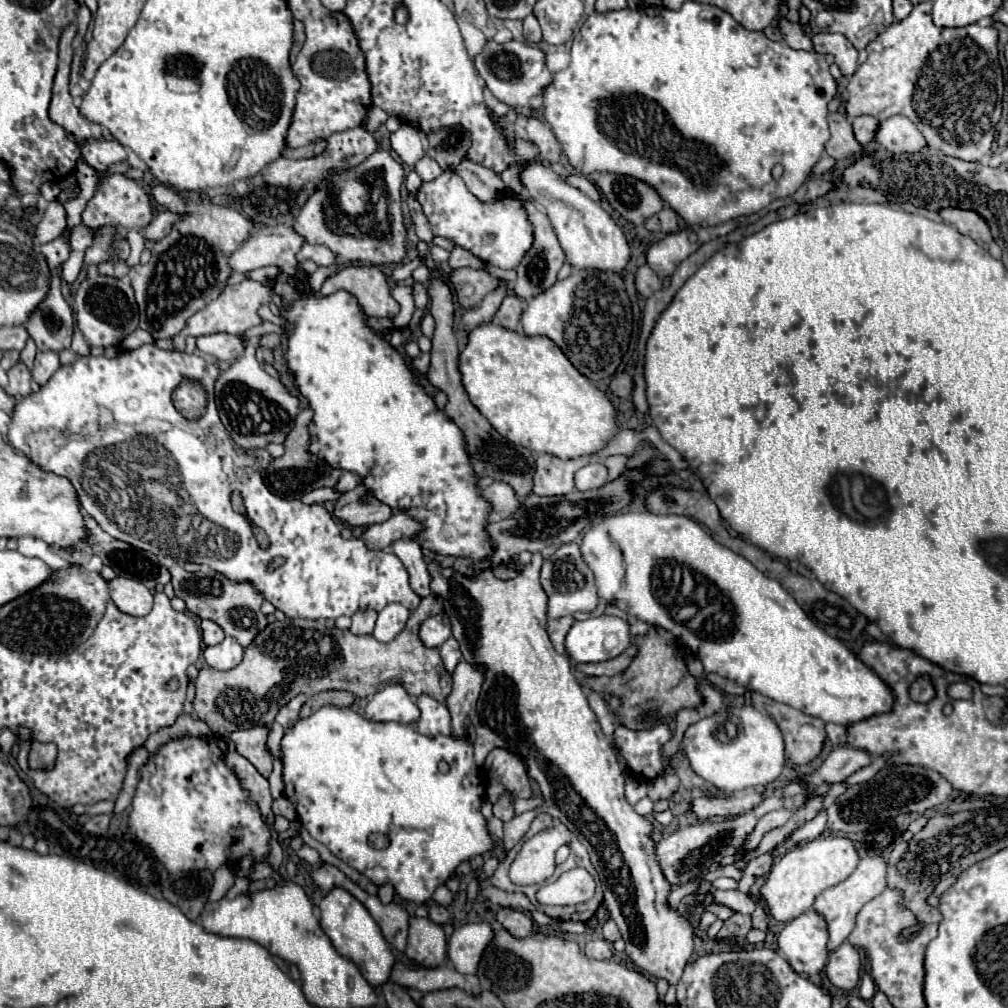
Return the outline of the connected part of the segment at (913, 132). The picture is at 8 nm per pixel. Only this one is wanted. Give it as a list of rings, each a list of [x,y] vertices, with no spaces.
[[[891,116],[879,122],[875,140],[889,152],[919,152],[927,148],[921,132],[905,116]]]

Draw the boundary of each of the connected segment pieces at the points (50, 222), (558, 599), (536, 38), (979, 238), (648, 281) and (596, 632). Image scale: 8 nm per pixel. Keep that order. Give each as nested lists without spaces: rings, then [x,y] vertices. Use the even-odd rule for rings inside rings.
[[[49,202],[41,222],[35,226],[33,246],[39,248],[41,244],[47,244],[47,242],[59,238],[63,228],[65,228],[65,210],[63,210],[61,202]]]
[[[575,542],[559,546],[557,552],[549,560],[543,562],[541,586],[543,586],[545,594],[549,596],[549,606],[547,606],[549,618],[561,618],[561,616],[567,616],[573,612],[593,612],[599,604],[593,572],[581,558],[581,550]]]
[[[533,14],[523,20],[523,36],[529,44],[539,44],[541,42],[541,26],[539,26],[539,22]]]
[[[945,208],[939,214],[947,224],[955,226],[961,234],[973,238],[975,242],[989,244],[993,240],[987,222],[977,212],[967,212],[967,210],[959,210],[959,208]]]
[[[639,266],[635,272],[635,288],[643,298],[649,298],[653,292],[661,290],[661,280],[647,266]]]
[[[591,616],[575,622],[565,638],[567,654],[575,662],[603,662],[629,646],[629,624],[617,616]]]

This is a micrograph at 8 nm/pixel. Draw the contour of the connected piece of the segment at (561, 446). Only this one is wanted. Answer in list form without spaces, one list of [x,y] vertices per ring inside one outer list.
[[[493,322],[479,324],[469,332],[467,344],[459,354],[459,372],[471,404],[489,420],[489,424],[509,442],[531,448],[533,452],[547,452],[569,460],[597,452],[617,432],[613,404],[575,370],[559,346],[547,336],[527,336]]]

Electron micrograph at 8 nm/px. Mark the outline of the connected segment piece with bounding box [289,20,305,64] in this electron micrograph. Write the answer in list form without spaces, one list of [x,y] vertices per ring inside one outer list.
[[[295,20],[295,22],[293,22],[293,46],[291,46],[291,56],[289,56],[291,64],[293,64],[293,60],[295,60],[297,52],[299,52],[299,48],[303,46],[303,40],[305,40],[305,32],[303,32],[303,24],[301,24],[299,20]]]

